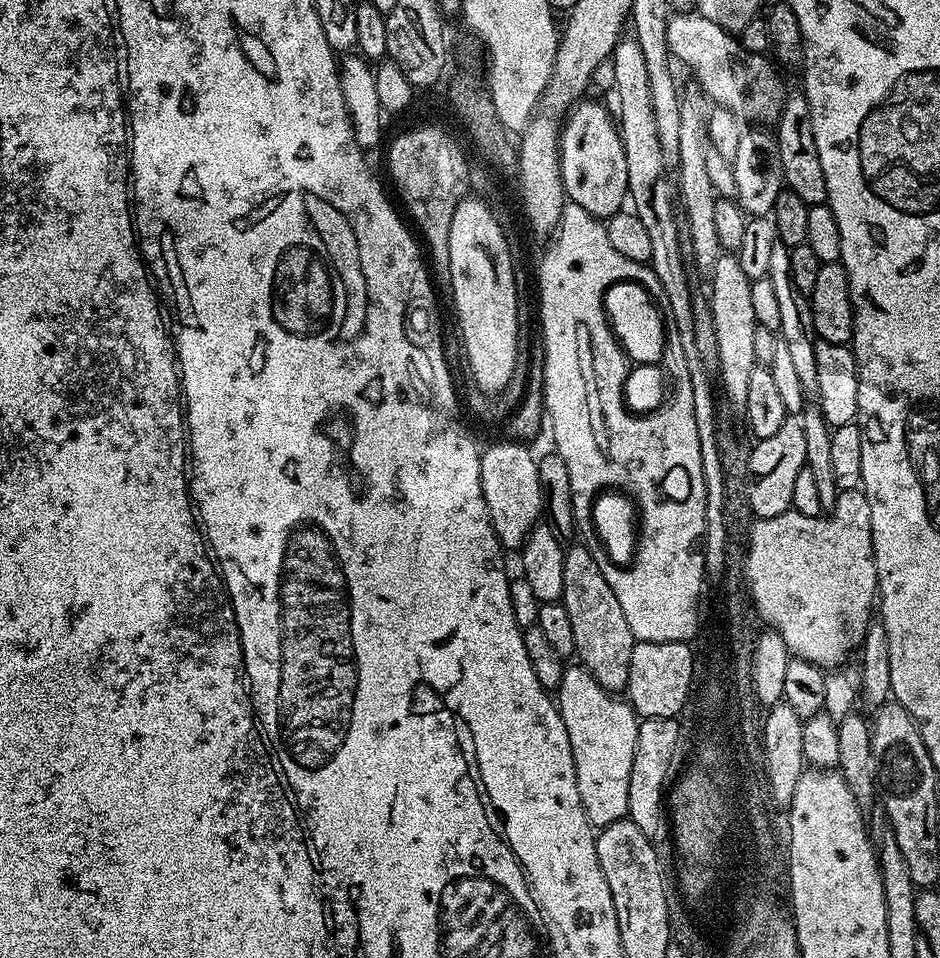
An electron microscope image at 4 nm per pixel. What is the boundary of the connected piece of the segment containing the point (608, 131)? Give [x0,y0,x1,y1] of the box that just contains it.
[560,98,628,218]

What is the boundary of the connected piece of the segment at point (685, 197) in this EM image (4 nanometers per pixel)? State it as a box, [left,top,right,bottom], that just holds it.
[674,90,722,274]

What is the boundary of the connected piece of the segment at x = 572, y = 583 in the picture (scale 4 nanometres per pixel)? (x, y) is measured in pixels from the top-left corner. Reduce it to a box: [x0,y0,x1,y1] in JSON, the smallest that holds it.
[562,542,634,693]

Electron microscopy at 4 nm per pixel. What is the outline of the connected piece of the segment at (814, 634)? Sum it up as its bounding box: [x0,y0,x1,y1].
[742,488,878,670]

